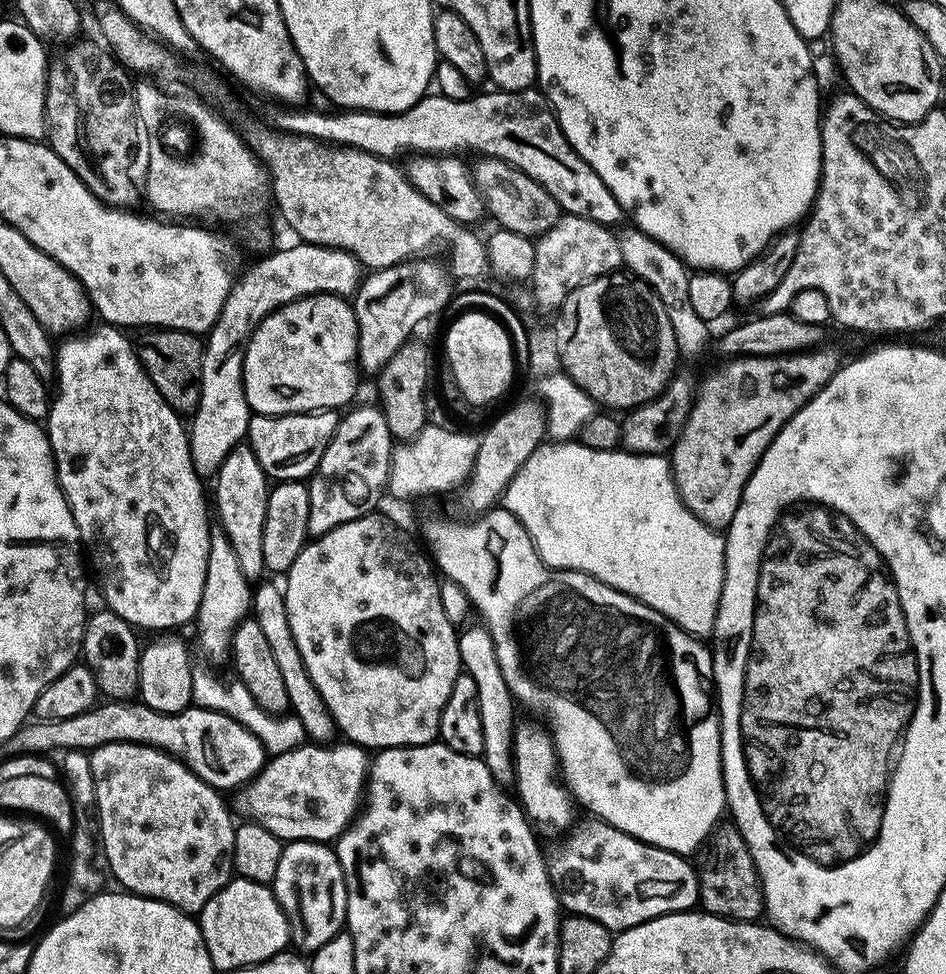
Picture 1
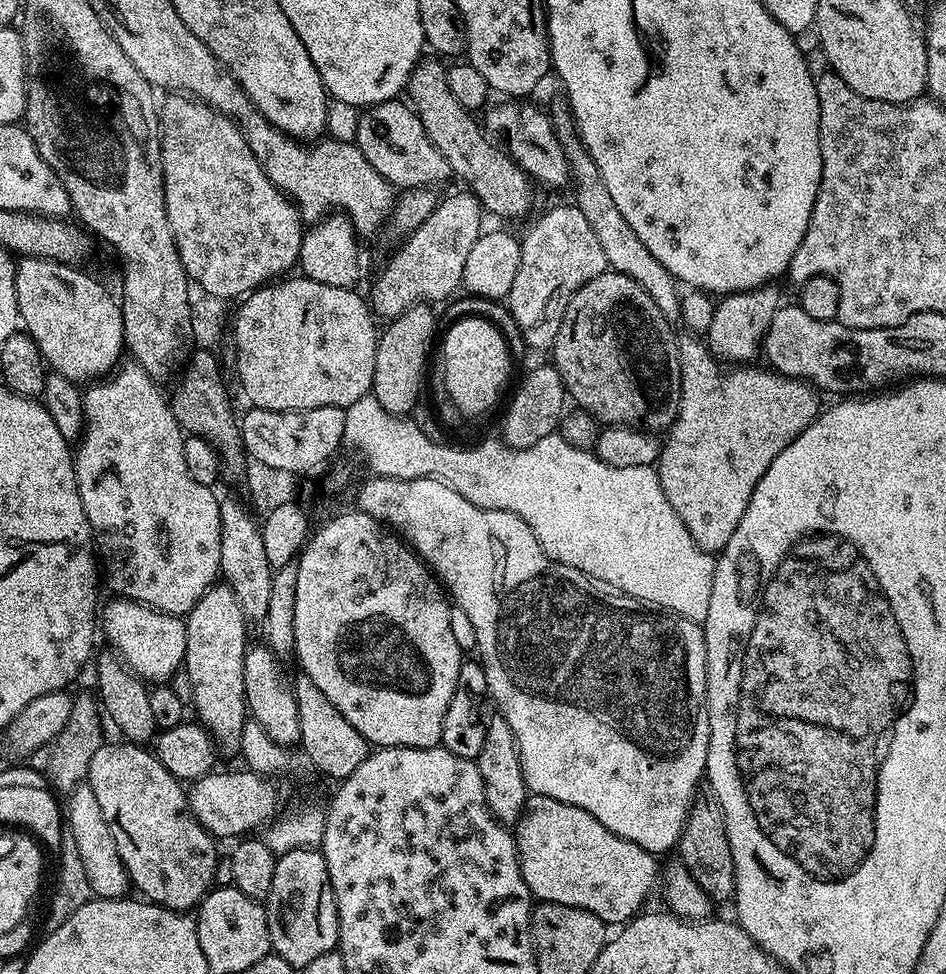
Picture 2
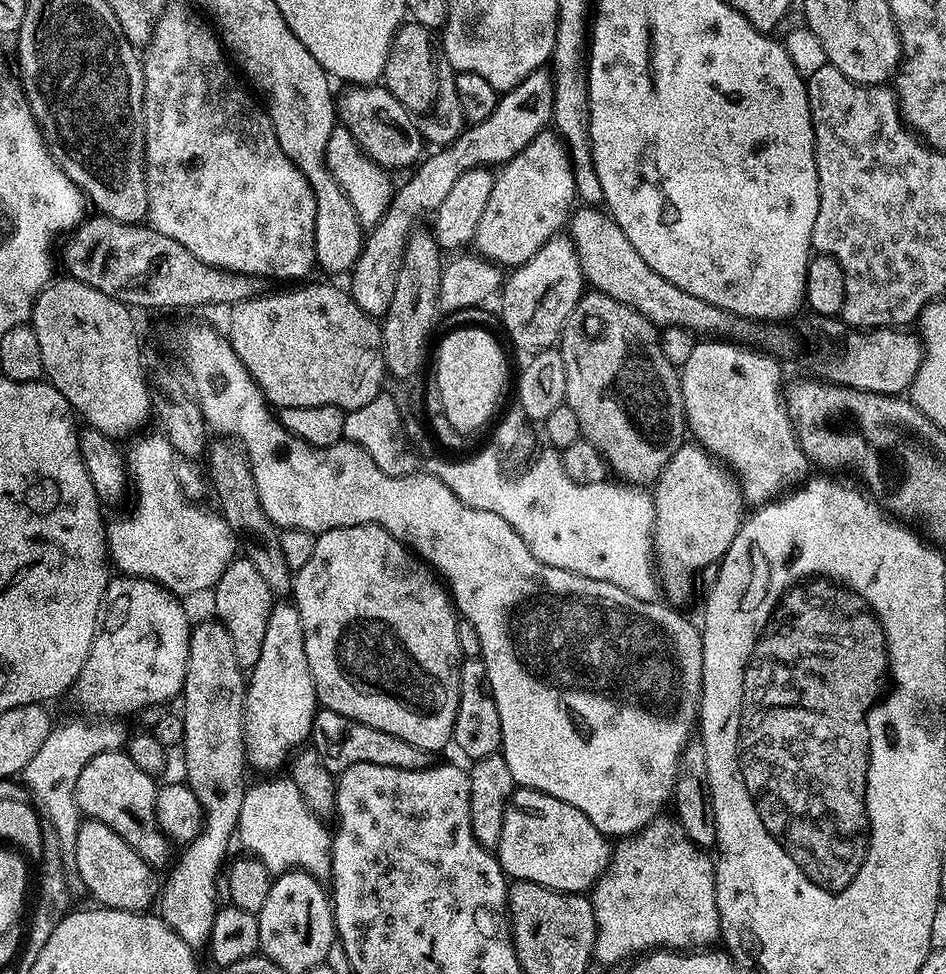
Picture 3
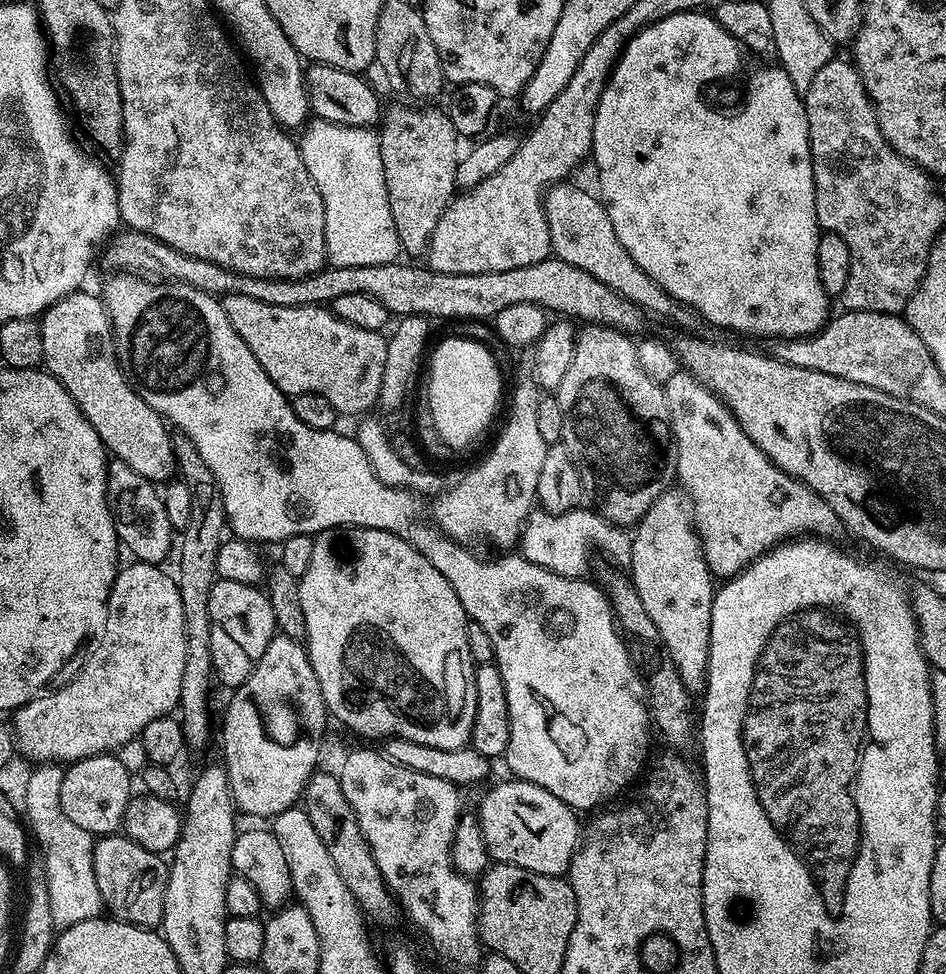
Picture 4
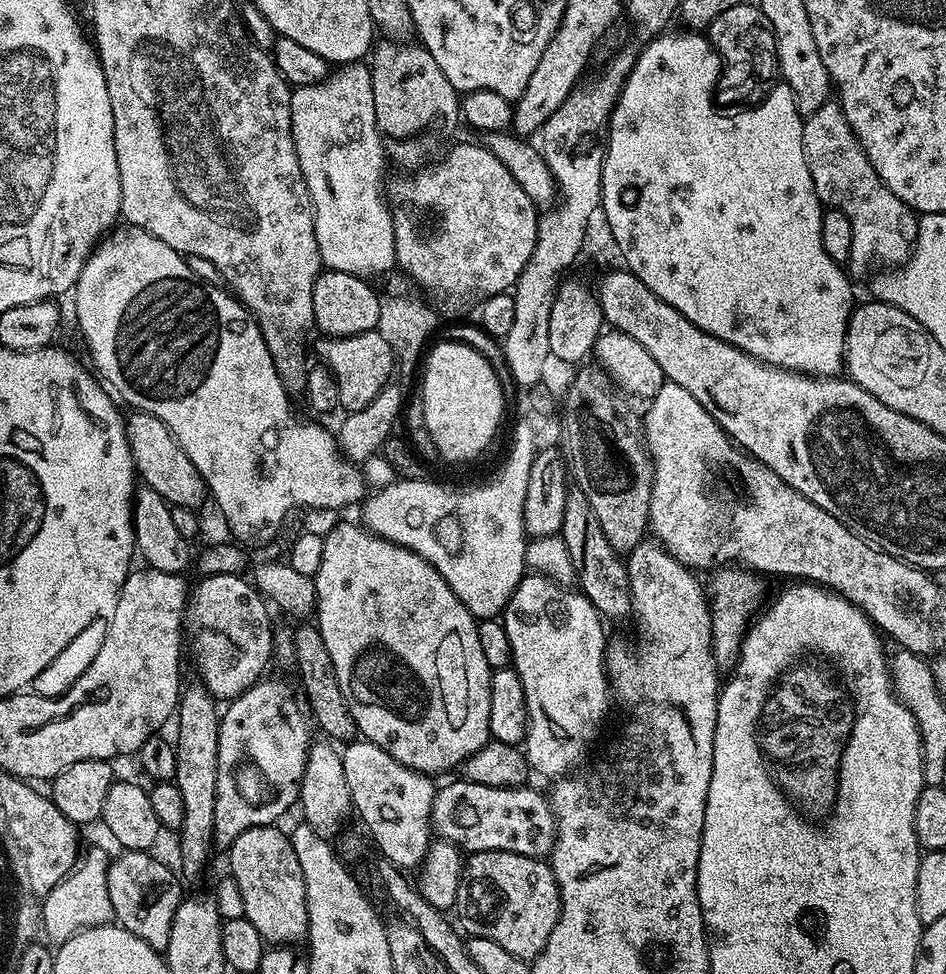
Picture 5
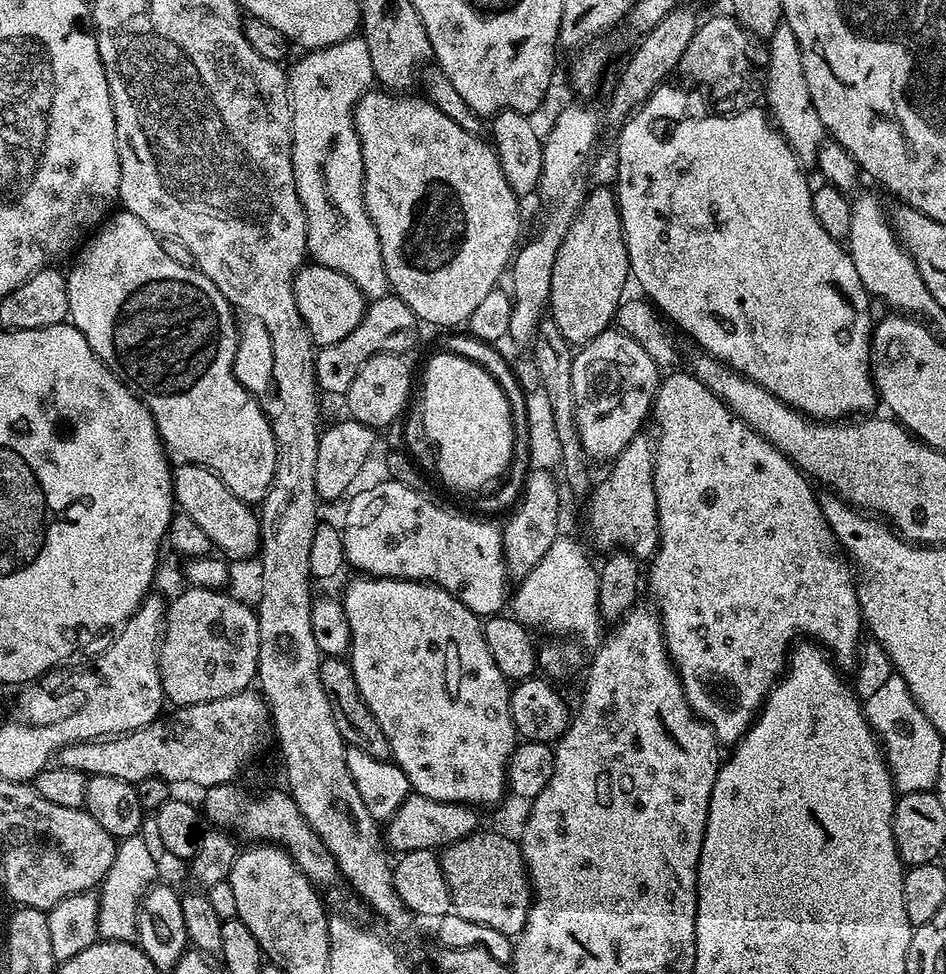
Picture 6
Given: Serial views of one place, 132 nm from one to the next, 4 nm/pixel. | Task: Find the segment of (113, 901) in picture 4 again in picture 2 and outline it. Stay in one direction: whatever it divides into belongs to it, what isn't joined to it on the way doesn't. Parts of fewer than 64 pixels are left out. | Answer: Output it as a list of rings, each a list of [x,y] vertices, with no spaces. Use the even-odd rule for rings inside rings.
[[[81,782],[67,793],[66,798],[66,826],[73,831],[83,869],[90,880],[93,897],[102,900],[127,897],[130,892],[128,871],[118,854],[118,846],[114,846],[114,834],[110,834],[110,826],[106,826],[106,818],[102,818],[102,806],[98,806],[94,790],[87,782]]]

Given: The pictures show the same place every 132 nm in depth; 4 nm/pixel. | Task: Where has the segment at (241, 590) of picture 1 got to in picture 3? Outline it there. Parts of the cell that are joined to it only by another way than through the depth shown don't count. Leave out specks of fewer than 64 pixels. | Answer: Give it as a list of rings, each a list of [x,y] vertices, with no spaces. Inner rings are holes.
[[[215,618],[204,620],[200,625],[191,629],[188,638],[188,665],[186,666],[186,674],[184,675],[184,687],[182,689],[182,701],[184,700],[184,709],[182,715],[184,717],[184,742],[182,745],[182,753],[184,752],[184,776],[188,788],[194,794],[199,811],[202,813],[202,823],[199,832],[192,840],[187,841],[184,853],[180,856],[180,861],[176,865],[171,865],[172,874],[168,878],[168,885],[163,885],[162,895],[158,900],[159,915],[162,917],[165,924],[169,924],[178,935],[182,938],[182,942],[186,942],[194,950],[200,950],[200,947],[207,945],[212,938],[212,927],[214,926],[214,918],[218,911],[218,903],[216,904],[216,879],[221,879],[222,869],[225,867],[226,859],[224,855],[228,852],[228,843],[233,843],[236,825],[240,822],[240,811],[242,810],[242,802],[244,801],[244,794],[246,791],[246,783],[244,784],[244,768],[246,769],[246,758],[243,754],[244,748],[244,689],[246,687],[246,676],[243,672],[241,665],[236,662],[236,655],[232,652],[232,640],[228,636],[228,631],[224,625]]]

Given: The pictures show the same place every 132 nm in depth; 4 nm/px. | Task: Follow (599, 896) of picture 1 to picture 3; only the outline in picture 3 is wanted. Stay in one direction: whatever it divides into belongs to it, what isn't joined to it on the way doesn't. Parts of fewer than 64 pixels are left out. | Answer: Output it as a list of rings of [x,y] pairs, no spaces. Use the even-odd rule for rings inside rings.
[[[517,787],[504,806],[504,815],[500,818],[500,841],[496,843],[494,855],[504,869],[505,877],[534,882],[555,892],[584,894],[608,871],[612,850],[609,837],[598,831],[582,810],[544,792]]]

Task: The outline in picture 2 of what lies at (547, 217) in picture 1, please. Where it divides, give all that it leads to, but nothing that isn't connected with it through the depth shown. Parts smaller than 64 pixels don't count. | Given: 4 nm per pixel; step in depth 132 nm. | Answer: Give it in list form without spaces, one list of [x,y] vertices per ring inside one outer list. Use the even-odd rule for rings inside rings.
[[[421,59],[408,80],[407,99],[417,118],[422,122],[430,142],[446,158],[451,175],[465,180],[469,191],[478,197],[481,207],[502,218],[520,218],[526,215],[534,198],[530,177],[503,147],[495,148],[486,135],[485,129],[474,121],[473,113],[454,98],[448,85],[448,68],[439,59]]]

